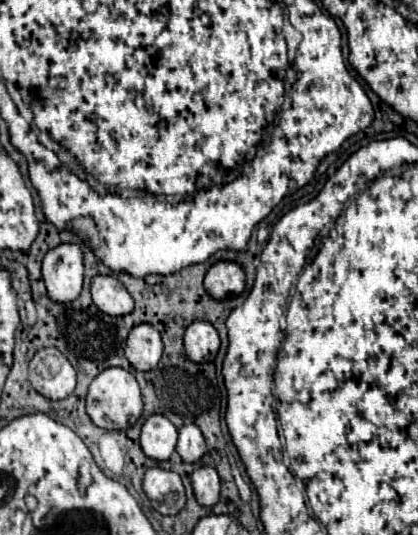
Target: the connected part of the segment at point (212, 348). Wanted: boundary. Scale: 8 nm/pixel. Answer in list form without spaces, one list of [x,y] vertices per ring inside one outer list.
[[[193,321],[183,337],[185,343],[185,353],[193,363],[209,363],[215,359],[219,351],[219,335],[215,327],[207,321]]]

